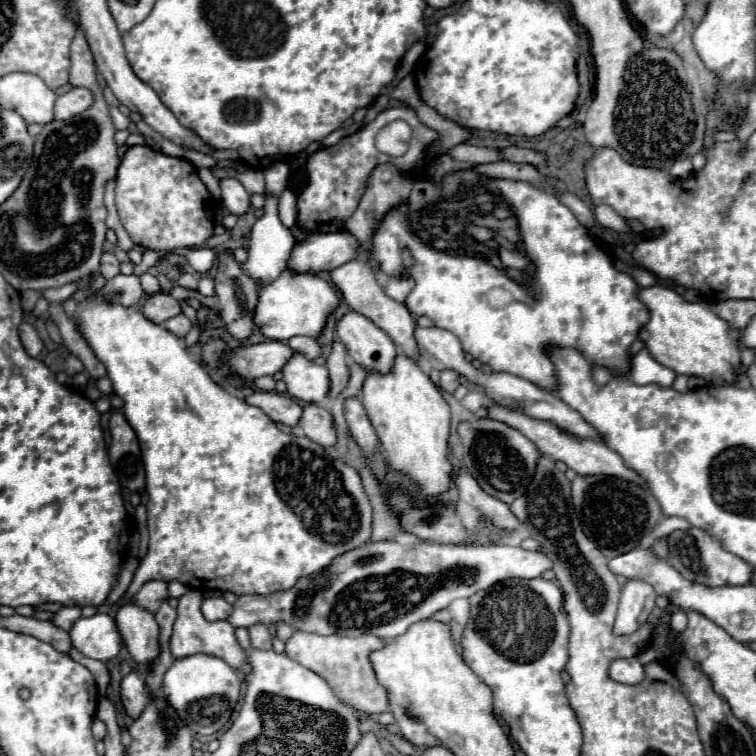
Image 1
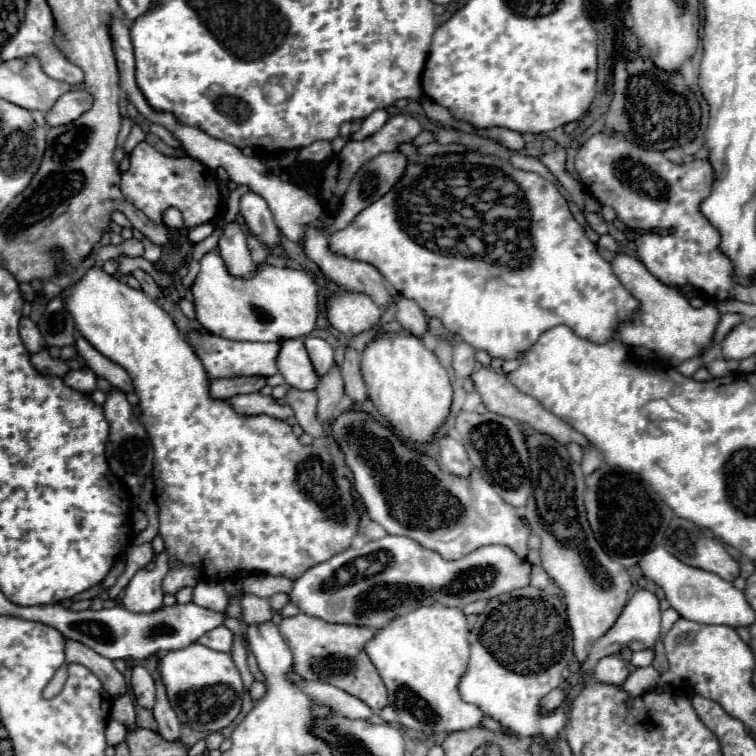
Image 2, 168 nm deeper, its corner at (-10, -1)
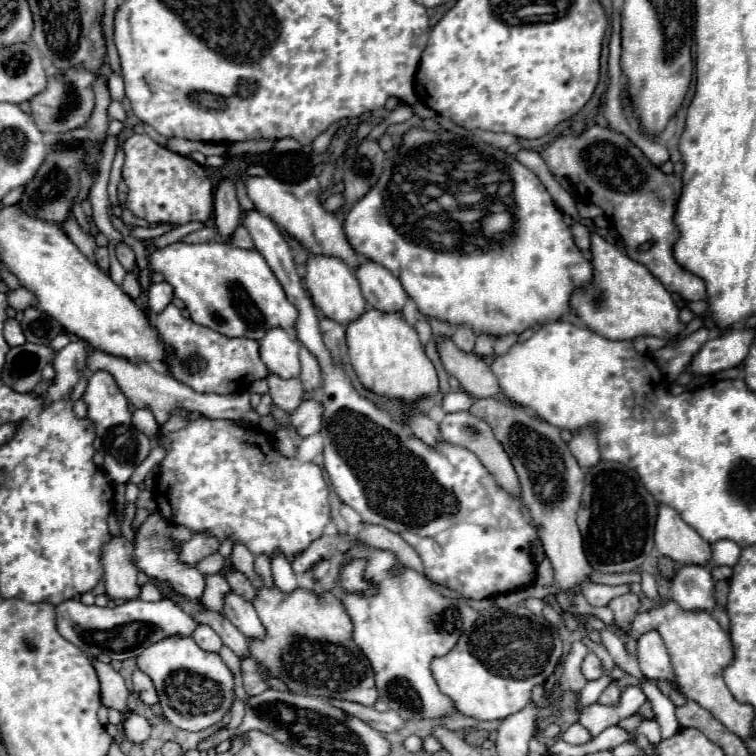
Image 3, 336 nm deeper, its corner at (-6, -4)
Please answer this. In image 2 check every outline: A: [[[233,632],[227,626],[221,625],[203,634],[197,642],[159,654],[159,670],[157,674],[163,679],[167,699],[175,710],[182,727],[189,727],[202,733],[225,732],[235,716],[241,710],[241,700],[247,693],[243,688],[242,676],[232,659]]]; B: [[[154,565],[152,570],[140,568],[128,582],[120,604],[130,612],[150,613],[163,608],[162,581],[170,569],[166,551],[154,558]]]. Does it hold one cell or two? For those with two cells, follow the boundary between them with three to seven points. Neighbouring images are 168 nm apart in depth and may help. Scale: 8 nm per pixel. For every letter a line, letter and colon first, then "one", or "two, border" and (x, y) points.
A: two, border (197, 642), (213, 649), (230, 653)
B: one

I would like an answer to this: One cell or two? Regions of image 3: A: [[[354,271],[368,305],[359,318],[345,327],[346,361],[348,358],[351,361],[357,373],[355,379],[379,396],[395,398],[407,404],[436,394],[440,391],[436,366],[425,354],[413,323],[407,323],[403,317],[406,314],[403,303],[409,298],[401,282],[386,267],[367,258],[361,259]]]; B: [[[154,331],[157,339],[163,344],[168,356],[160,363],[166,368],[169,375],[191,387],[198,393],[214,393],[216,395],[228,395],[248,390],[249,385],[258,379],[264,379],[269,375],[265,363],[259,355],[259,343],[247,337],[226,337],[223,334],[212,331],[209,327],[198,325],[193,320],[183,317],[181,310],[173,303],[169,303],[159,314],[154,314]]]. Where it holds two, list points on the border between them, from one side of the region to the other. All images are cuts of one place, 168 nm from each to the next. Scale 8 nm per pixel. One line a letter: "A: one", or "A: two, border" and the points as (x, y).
A: two, border (368, 308), (378, 308), (383, 311), (404, 311)
B: one

